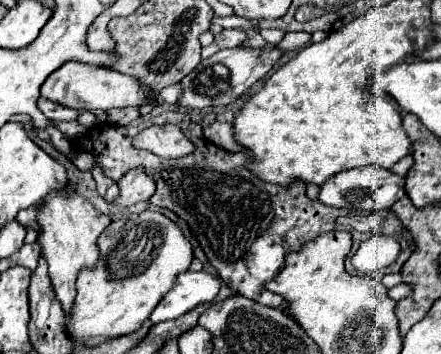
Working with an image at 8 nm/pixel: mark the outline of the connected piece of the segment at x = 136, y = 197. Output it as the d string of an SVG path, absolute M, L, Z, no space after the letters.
M134 168L126 172L126 176L118 180L118 186L120 186L120 194L114 200L118 208L134 206L138 202L148 200L150 194L154 194L154 182L150 180L150 176L146 176L146 172L142 172L142 168Z

